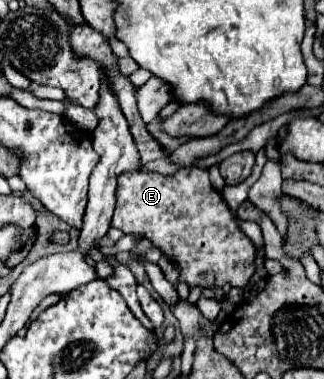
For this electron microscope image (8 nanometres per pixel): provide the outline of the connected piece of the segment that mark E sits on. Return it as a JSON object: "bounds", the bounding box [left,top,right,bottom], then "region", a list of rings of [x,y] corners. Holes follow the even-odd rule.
{"bounds":[111,173,257,289],"region":[[[123,173],[117,183],[117,205],[111,227],[149,239],[169,261],[179,265],[179,281],[189,289],[217,289],[225,283],[245,287],[255,273],[257,251],[251,239],[239,229],[221,193],[209,189],[209,185],[211,183],[201,181],[201,177],[173,181],[173,177],[159,173]],[[205,189],[209,189],[209,193],[205,193]],[[205,209],[209,209],[209,217],[205,217]]]}

